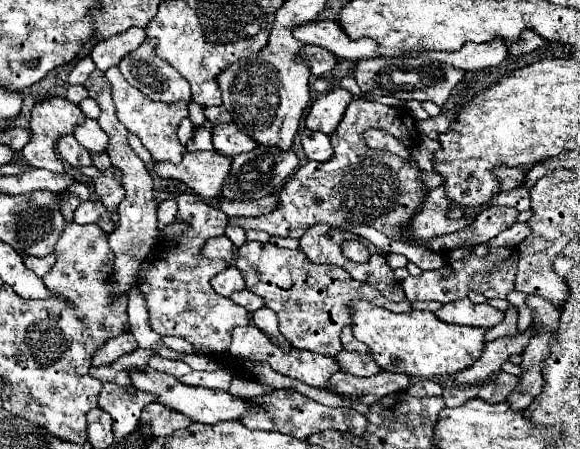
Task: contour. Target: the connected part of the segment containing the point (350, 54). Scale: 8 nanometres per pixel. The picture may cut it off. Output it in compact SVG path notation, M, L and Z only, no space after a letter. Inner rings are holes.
M315 21L303 27L297 27L293 35L307 45L319 45L331 51L337 59L347 61L361 61L361 59L375 59L381 57L377 53L377 41L363 37L363 39L349 39L347 33L335 21Z

